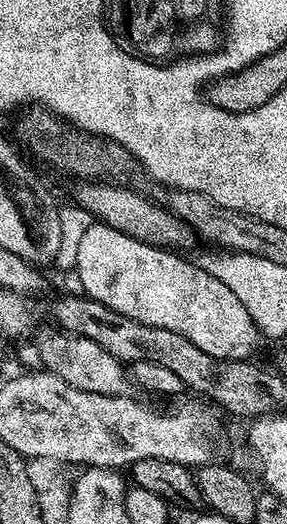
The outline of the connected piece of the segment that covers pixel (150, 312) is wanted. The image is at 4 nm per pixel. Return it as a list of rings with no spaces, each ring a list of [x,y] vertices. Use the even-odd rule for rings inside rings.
[[[98,221],[90,224],[92,227],[87,227],[83,231],[83,236],[79,239],[79,244],[73,247],[73,269],[75,265],[75,271],[79,274],[79,283],[81,286],[82,294],[86,295],[89,299],[96,299],[101,301],[101,305],[105,305],[109,309],[113,309],[117,313],[121,313],[125,317],[133,317],[133,321],[141,321],[141,325],[157,325],[157,329],[169,329],[173,333],[181,333],[181,337],[189,337],[189,341],[193,341],[193,345],[197,345],[197,349],[202,349],[204,353],[209,353],[209,357],[217,357],[218,359],[246,359],[250,360],[251,355],[259,347],[259,341],[261,342],[261,334],[250,319],[249,313],[245,307],[241,305],[237,299],[236,294],[223,285],[221,281],[210,276],[209,273],[204,271],[201,267],[198,267],[196,262],[187,261],[182,259],[182,254],[176,253],[171,249],[164,249],[162,247],[154,247],[148,243],[142,243],[137,241],[133,237],[129,237],[125,233],[121,233],[117,229],[113,229],[108,223],[101,223]]]

